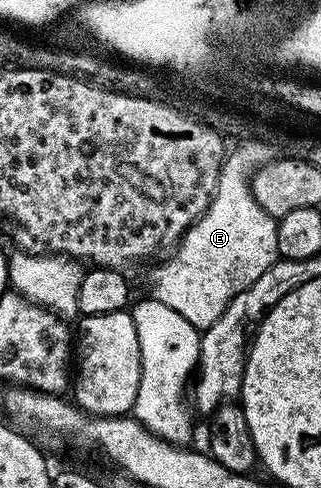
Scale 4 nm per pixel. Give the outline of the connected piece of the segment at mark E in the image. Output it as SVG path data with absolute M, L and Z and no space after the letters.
M222 168L218 190L211 196L206 212L182 234L176 250L163 259L167 259L163 264L156 265L154 273L150 276L151 282L154 283L153 299L164 302L164 306L172 306L176 314L188 318L188 322L192 322L192 326L199 330L212 326L224 313L234 293L256 282L279 259L276 242L278 220L268 215L256 202L249 180L242 184L242 175L242 168Z

